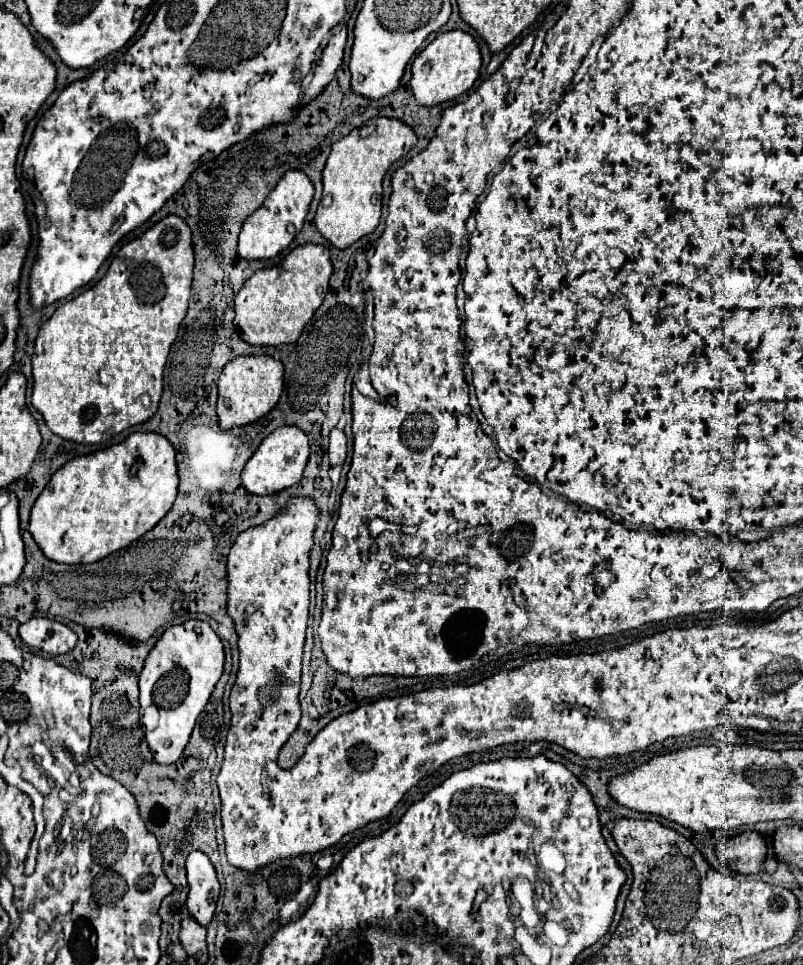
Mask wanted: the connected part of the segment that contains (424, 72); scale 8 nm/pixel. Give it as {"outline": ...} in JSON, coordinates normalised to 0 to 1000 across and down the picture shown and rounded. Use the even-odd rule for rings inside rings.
{"outline":[[[560,31],[548,35],[540,44],[535,44],[513,64],[513,95],[521,108],[526,110],[543,110],[555,104],[570,102],[580,93],[588,91],[598,77],[600,60],[595,52],[595,44],[575,33],[575,31]]]}

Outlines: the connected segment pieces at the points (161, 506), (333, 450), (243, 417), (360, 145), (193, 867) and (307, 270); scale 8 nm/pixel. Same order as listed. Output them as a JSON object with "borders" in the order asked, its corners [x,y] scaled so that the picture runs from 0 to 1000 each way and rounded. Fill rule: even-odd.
{"borders":[[[[167,448],[137,464],[97,473],[82,479],[47,514],[37,553],[52,572],[77,584],[112,584],[162,566],[187,551],[214,526],[222,510],[222,485],[217,462],[194,448]],[[174,473],[179,483],[169,495],[159,493],[164,477]]],[[[421,441],[411,448],[411,481],[428,481],[431,477],[431,450]]],[[[296,369],[286,373],[271,394],[271,435],[276,446],[306,441],[331,431],[346,419],[354,402],[354,381],[339,369]]],[[[466,122],[456,139],[448,135],[436,137],[413,151],[401,178],[403,203],[394,218],[394,236],[418,257],[433,257],[451,245],[466,240],[476,222],[476,187],[488,170],[501,166],[518,149],[518,137],[493,122]]],[[[237,883],[232,889],[232,906],[234,906],[234,943],[247,958],[254,962],[262,960],[269,943],[269,935],[274,928],[274,914],[269,910],[269,902],[262,889],[254,883]]],[[[379,253],[366,257],[346,276],[326,278],[314,284],[294,307],[294,340],[299,350],[321,359],[349,359],[371,352],[376,340],[401,315],[416,282],[411,259],[406,255]]]]}

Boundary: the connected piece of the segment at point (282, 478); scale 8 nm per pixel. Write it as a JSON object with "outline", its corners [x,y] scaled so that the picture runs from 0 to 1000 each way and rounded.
{"outline":[[[351,441],[334,450],[321,466],[314,470],[314,475],[306,479],[301,487],[301,499],[311,512],[321,514],[334,514],[346,508],[366,504],[379,489],[379,483],[384,479],[384,454],[374,444],[366,441]]]}

